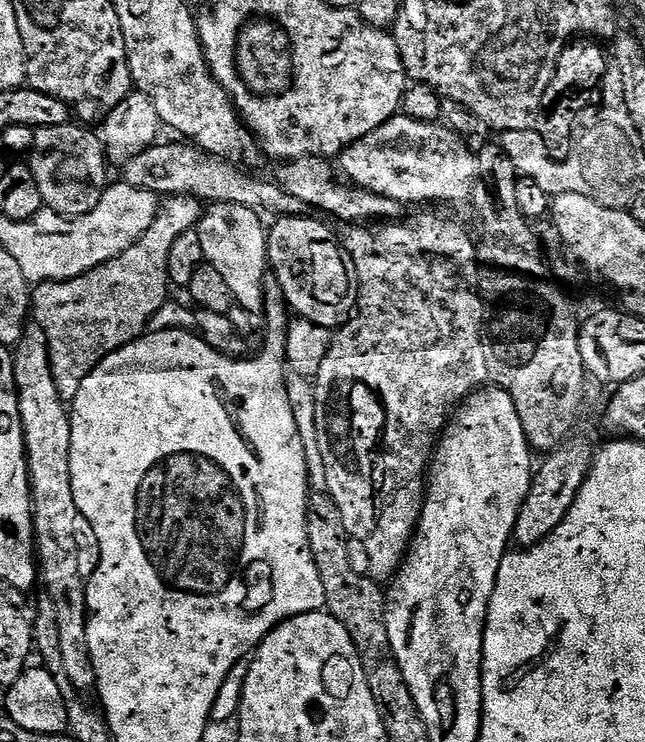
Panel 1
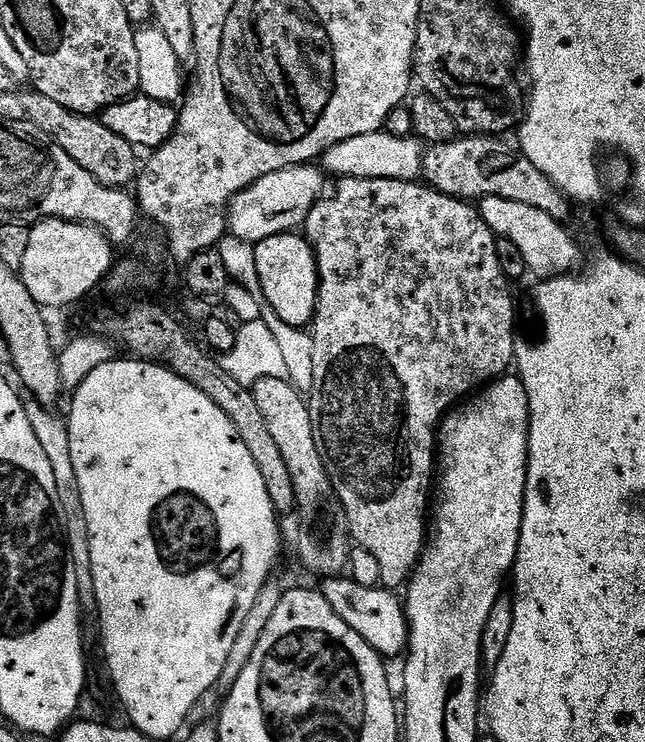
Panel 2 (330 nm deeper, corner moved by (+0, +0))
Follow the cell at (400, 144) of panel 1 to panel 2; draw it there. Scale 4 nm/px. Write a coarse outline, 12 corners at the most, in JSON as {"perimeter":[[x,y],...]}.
{"perimeter":[[294,164],[242,190],[228,232],[255,246],[299,229],[325,173]]}

